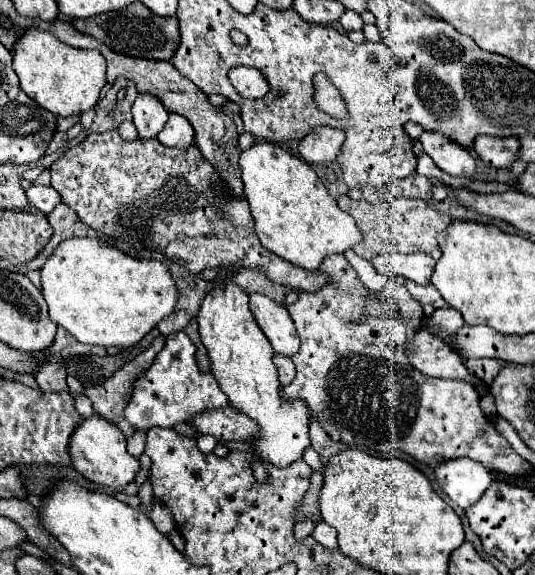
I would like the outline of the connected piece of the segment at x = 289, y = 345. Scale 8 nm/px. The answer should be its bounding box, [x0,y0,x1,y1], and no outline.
[249,293,299,357]

